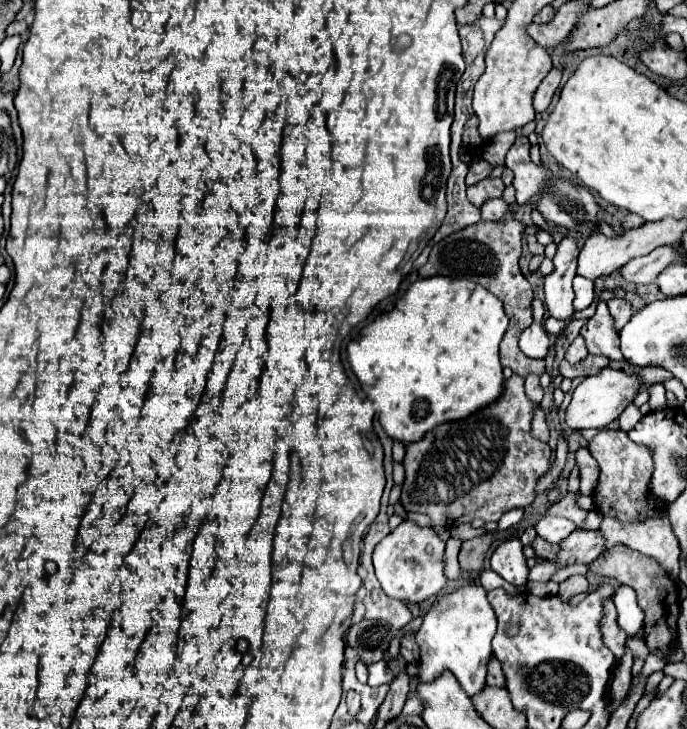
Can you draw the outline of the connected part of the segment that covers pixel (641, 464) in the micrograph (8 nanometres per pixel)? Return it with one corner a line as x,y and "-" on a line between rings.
602,429
588,443
588,449
600,465
600,481
594,489
594,499
596,499
594,503
602,515
612,515
622,521
640,521
664,513
666,505
662,505
662,501
658,499
652,499
652,495
648,493
654,461
652,461
652,451
646,445
630,441
630,437
620,429
616,431

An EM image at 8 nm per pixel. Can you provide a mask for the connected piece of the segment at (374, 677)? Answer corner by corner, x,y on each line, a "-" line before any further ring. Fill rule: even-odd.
386,661
368,665
368,685
382,685
382,683
390,683
392,681
392,671
386,665

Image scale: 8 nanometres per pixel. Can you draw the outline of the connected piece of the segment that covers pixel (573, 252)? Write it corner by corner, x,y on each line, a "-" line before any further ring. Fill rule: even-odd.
564,237
558,243
558,251
552,259
554,271
544,277
544,293
548,313
556,319
570,319
574,313
574,289
572,279
576,275
576,259
578,259
578,245
574,237

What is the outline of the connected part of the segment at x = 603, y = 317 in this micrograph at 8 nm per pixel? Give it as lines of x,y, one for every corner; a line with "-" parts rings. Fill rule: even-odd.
598,303
594,317
586,321
580,335
586,341
586,349
592,355
606,355
616,361
624,361
618,345
618,333
614,329
614,319
606,307
606,303

